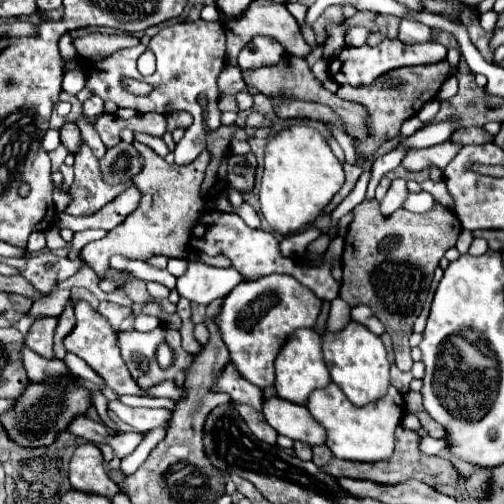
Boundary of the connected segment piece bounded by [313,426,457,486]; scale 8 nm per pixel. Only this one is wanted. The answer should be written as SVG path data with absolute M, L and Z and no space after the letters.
M399 426L395 430L395 450L393 450L393 456L389 460L383 460L383 462L349 462L349 460L341 460L341 458L335 458L333 452L329 452L327 446L313 446L313 462L323 470L323 472L329 472L331 476L347 476L347 478L365 478L365 480L373 480L373 482L379 482L379 484L399 484L399 482L405 482L409 478L415 478L415 480L421 480L429 486L453 486L457 482L457 472L455 468L451 466L451 462L439 458L439 456L425 456L417 450L417 434L413 430L407 430L405 426Z

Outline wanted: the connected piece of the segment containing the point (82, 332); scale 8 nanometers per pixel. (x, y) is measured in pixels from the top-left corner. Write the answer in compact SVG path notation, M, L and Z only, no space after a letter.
M77 302L75 304L75 316L77 316L77 324L73 328L73 332L63 340L67 352L73 352L75 356L83 358L105 382L107 388L113 388L117 394L121 396L149 396L149 398L171 398L175 402L181 402L185 398L185 386L177 386L175 380L165 380L157 386L151 386L149 390L141 390L137 386L137 382L131 378L129 370L125 368L125 362L121 360L121 350L117 348L117 334L111 330L109 322L95 312L87 302Z

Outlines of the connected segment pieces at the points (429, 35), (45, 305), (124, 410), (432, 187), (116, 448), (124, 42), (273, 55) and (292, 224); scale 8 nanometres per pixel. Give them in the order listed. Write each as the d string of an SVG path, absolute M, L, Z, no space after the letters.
M401 20L397 38L403 44L419 44L419 42L431 42L431 40L435 40L431 28L427 28L421 22L413 22L413 20Z
M57 290L57 292L51 292L49 296L35 300L33 308L29 312L35 316L39 316L39 314L41 316L59 316L69 302L73 302L71 292L69 290Z
M118 400L109 401L108 410L115 412L123 422L131 425L139 432L149 432L153 428L169 428L169 420L171 420L171 410L165 408L157 408L157 410L149 410L149 408L130 407Z
M427 178L427 180L419 182L419 186L421 186L421 190L429 192L439 204L443 204L443 206L447 206L447 208L453 208L453 200L449 200L449 192L447 192L443 180L441 180L441 182L433 182L433 180Z
M129 432L129 434L109 436L109 442L107 442L107 444L113 448L115 458L123 460L123 458L127 458L127 456L129 456L137 446L139 446L141 440L143 440L141 434L137 434L137 432Z
M97 32L75 40L79 56L89 56L89 58L109 56L117 50L123 50L135 44L139 44L137 36L107 36L107 34L97 34Z
M267 36L253 38L237 56L237 64L242 70L257 69L266 65L275 65L284 56L285 50L277 40Z
M289 126L281 130L277 136L269 138L265 146L265 170L263 170L263 180L259 188L259 200L261 200L261 212L265 220L269 222L269 226L275 228L275 232L289 236L297 232L299 228L311 224L323 212L323 208L331 202L331 198L339 192L341 184L343 184L341 162L335 158L329 144L317 130L309 126Z

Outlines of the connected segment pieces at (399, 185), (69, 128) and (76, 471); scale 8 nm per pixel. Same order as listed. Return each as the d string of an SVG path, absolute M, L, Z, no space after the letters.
M401 178L391 182L391 188L387 190L387 194L385 194L383 202L381 202L381 214L383 216L391 216L395 210L401 208L401 204L403 204L403 200L407 196L407 186L405 184L407 182L401 180Z
M65 124L61 130L61 142L71 150L71 152L77 152L79 150L79 144L81 144L81 132L75 124Z
M91 442L81 444L75 450L69 462L69 482L71 482L71 488L79 492L99 494L107 498L119 492L119 486L109 478L101 450Z

